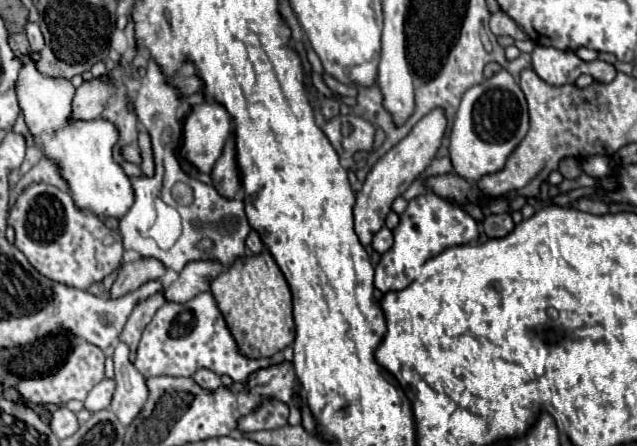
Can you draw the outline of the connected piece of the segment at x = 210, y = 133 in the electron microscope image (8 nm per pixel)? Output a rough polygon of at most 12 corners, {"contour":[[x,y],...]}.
{"contour":[[193,106],[179,156],[209,174],[231,132],[227,110]]}

